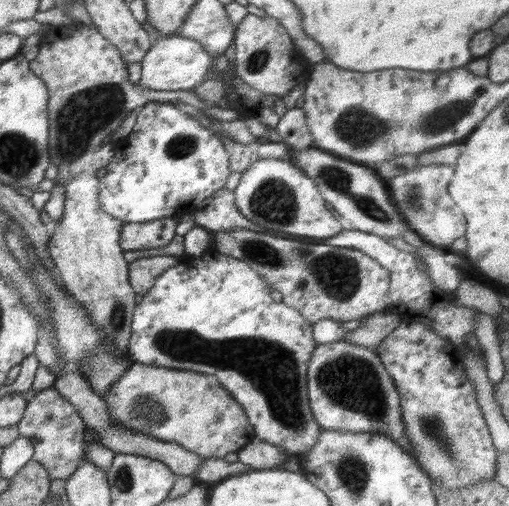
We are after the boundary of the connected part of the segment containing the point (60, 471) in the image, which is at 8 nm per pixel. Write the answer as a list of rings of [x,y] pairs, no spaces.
[[[55,387],[37,392],[27,402],[23,418],[16,426],[19,435],[31,439],[34,448],[32,462],[41,464],[51,479],[68,479],[79,468],[83,456],[83,430],[86,426],[77,409]]]

